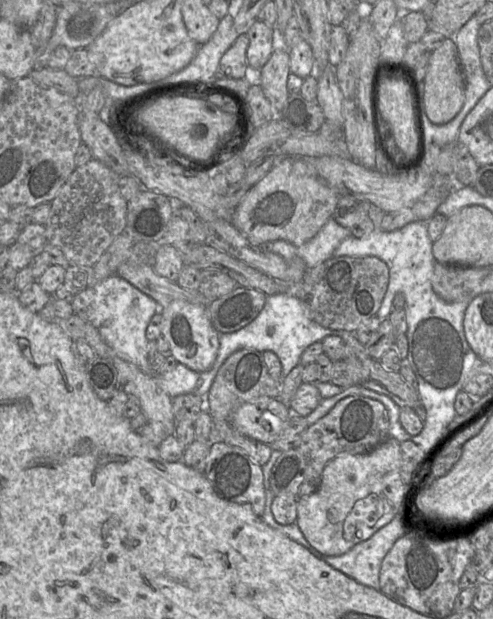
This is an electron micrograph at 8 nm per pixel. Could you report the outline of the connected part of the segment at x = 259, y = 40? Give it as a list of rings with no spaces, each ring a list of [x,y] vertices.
[[[256,20],[247,31],[249,39],[247,49],[247,62],[252,70],[260,70],[269,60],[273,48],[274,27]]]

